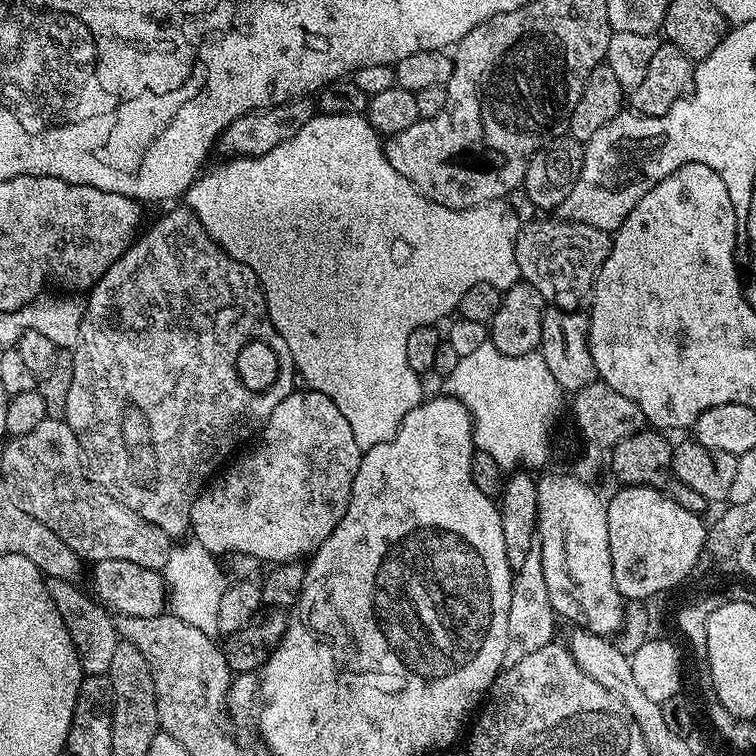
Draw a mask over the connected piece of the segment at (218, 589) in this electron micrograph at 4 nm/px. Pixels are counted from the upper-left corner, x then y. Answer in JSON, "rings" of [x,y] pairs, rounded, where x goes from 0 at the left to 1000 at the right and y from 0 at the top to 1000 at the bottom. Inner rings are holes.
{"rings":[[[243,712],[229,718],[225,738],[220,738],[220,749],[214,753],[217,770],[222,775],[221,803],[226,813],[241,817],[241,823],[283,828],[288,823],[291,784],[300,780],[304,767],[291,762],[292,742],[283,738],[272,722],[247,714]]]}

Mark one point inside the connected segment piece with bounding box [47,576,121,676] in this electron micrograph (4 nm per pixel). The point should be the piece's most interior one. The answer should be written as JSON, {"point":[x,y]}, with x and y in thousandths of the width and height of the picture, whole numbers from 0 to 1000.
{"point":[122,829]}

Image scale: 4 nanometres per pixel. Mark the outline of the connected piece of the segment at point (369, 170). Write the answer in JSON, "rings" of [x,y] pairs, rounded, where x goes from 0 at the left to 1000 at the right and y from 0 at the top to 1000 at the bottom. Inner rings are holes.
{"rings":[[[430,148],[427,151],[414,151],[410,156],[410,161],[405,161],[405,167],[399,167],[399,172],[394,172],[394,177],[389,177],[389,183],[384,183],[380,188],[373,188],[373,193],[362,193],[362,198],[357,198],[357,204],[347,204],[345,206],[313,206],[311,209],[302,209],[295,213],[298,217],[291,217],[287,222],[276,221],[274,226],[263,233],[249,249],[246,255],[247,274],[253,275],[259,282],[259,287],[267,294],[267,299],[278,311],[286,316],[286,321],[296,328],[303,337],[308,339],[311,344],[317,344],[325,352],[337,361],[340,369],[344,373],[345,381],[336,381],[336,402],[331,397],[331,402],[323,402],[323,405],[331,405],[333,413],[339,410],[339,421],[360,422],[360,431],[364,443],[378,456],[384,458],[384,468],[386,470],[386,478],[392,481],[392,489],[396,501],[403,503],[406,512],[415,519],[425,519],[431,521],[431,526],[437,526],[442,532],[442,537],[447,537],[447,542],[452,542],[452,549],[458,552],[458,560],[463,563],[463,570],[468,574],[468,585],[474,585],[474,590],[478,595],[485,595],[500,590],[497,586],[497,566],[519,566],[524,571],[529,566],[532,553],[537,553],[537,548],[542,548],[542,542],[548,542],[548,537],[553,537],[556,530],[562,528],[563,519],[556,509],[558,503],[557,493],[549,492],[542,484],[542,479],[537,479],[537,447],[542,447],[542,442],[548,437],[554,434],[565,434],[567,431],[581,430],[582,422],[586,418],[597,419],[599,414],[607,409],[608,396],[611,389],[616,389],[616,384],[622,384],[622,378],[632,378],[634,376],[647,376],[659,382],[673,381],[680,378],[688,370],[688,358],[685,357],[685,347],[683,345],[683,316],[688,308],[690,300],[690,291],[683,287],[684,276],[679,271],[673,270],[671,263],[651,265],[646,270],[634,270],[627,275],[591,275],[585,272],[579,267],[566,265],[554,251],[532,230],[526,230],[526,225],[521,225],[521,220],[516,217],[512,208],[508,204],[505,192],[505,183],[501,176],[492,169],[492,163],[487,160],[485,152],[478,151],[470,153],[468,151],[437,151]]]}

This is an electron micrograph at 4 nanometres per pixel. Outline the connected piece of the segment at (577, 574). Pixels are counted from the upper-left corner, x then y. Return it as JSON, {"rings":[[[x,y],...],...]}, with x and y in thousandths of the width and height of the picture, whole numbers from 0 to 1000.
{"rings":[[[746,624],[716,628],[709,638],[709,701],[722,780],[728,780],[737,816],[747,815],[758,820],[761,829],[808,843],[810,836],[819,837],[827,829],[827,798],[817,775],[810,772],[807,722],[802,718],[802,661],[778,646],[776,634]]]}

